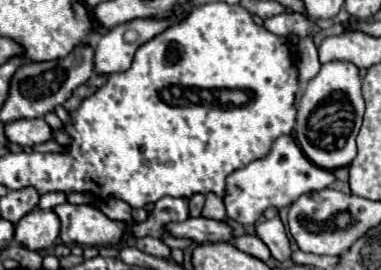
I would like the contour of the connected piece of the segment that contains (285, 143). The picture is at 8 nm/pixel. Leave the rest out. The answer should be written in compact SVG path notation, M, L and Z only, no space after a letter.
M282 135L272 143L266 157L254 159L246 167L236 169L226 177L226 193L222 197L226 207L226 217L238 223L252 225L268 207L276 207L276 209L288 207L302 193L314 193L326 189L332 181L334 181L332 173L312 165L312 161L308 161L308 157L302 153L300 145L294 141L292 135Z

